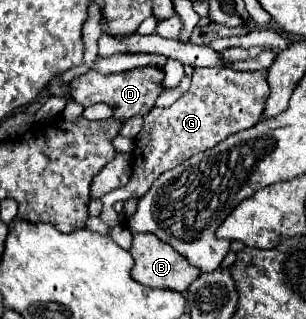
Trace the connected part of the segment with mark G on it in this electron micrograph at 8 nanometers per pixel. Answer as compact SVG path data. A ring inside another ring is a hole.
M196 68L192 74L190 90L168 108L152 108L144 116L144 126L134 140L134 172L126 186L116 188L102 196L100 220L106 226L118 226L120 218L114 210L114 202L128 200L130 196L144 196L154 178L172 170L190 156L204 152L230 134L252 128L264 114L270 86L264 72L236 72L230 68Z

